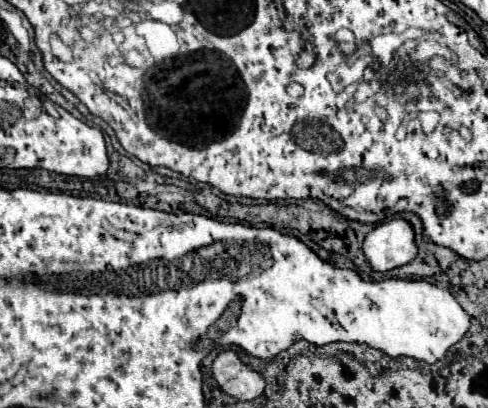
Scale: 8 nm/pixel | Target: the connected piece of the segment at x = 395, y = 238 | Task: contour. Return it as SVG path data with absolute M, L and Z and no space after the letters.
M391 219L377 225L363 241L363 253L373 271L391 271L407 265L417 255L413 227L405 219Z

